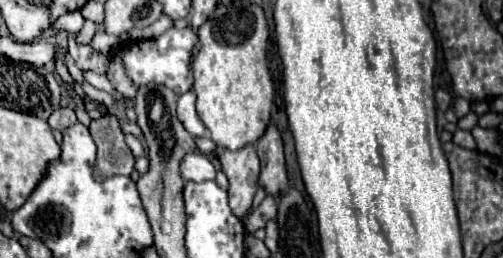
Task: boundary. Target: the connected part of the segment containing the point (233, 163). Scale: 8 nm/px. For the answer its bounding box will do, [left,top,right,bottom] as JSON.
[218,144,260,218]

